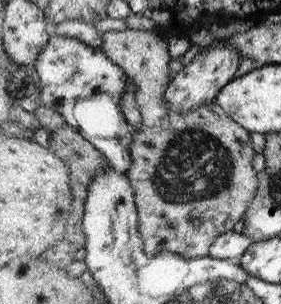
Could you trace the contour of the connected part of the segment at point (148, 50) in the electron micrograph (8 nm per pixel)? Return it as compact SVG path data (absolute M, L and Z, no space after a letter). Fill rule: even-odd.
M128 28L105 35L102 49L110 61L120 65L130 80L136 82L136 94L145 119L143 127L133 133L134 165L128 174L137 193L139 226L146 250L149 254L178 252L188 259L208 257L216 240L236 229L244 211L251 205L250 201L254 201L256 189L259 189L259 179L256 179L252 167L254 147L250 143L250 131L218 104L206 104L189 112L174 113L169 109L166 97L167 89L172 85L172 55L169 41L160 33Z

